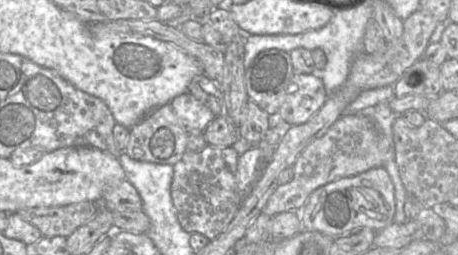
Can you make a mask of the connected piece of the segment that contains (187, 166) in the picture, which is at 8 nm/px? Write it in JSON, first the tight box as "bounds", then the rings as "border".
{"bounds":[171,145,244,238],"border":[[[207,145],[200,152],[186,151],[174,164],[171,196],[179,223],[188,233],[217,238],[235,217],[244,198],[236,183],[239,154],[232,147]]]}

